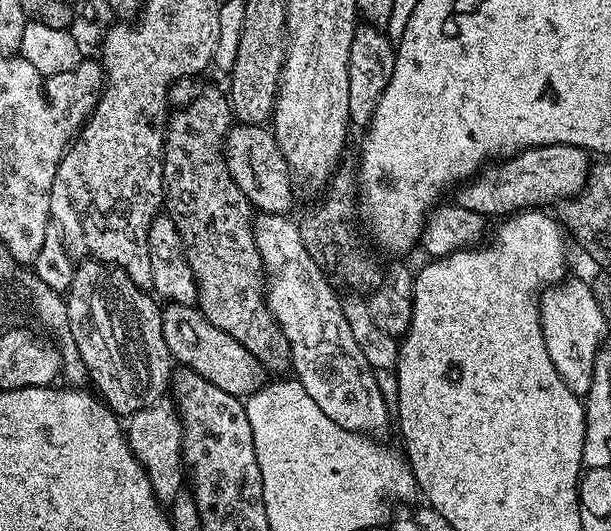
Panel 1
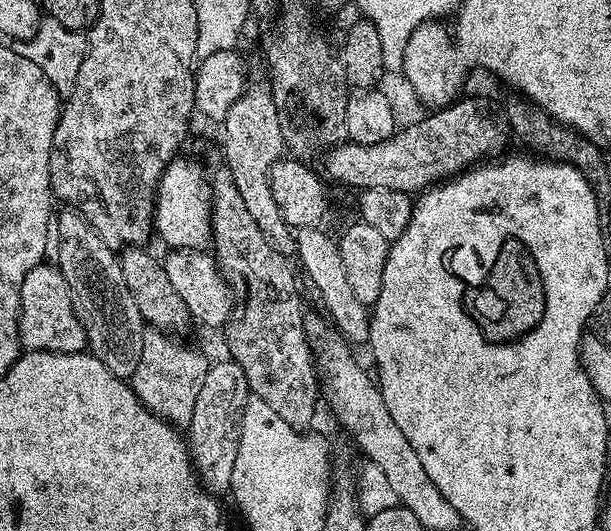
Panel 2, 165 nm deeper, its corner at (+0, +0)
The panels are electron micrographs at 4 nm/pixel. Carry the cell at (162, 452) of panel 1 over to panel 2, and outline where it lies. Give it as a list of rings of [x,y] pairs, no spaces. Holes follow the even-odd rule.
[[[145,331],[142,338],[142,358],[138,358],[138,370],[130,377],[136,396],[146,410],[162,418],[177,430],[187,429],[190,418],[194,418],[194,402],[210,367],[207,360],[196,348],[183,344],[180,338],[167,332]]]

